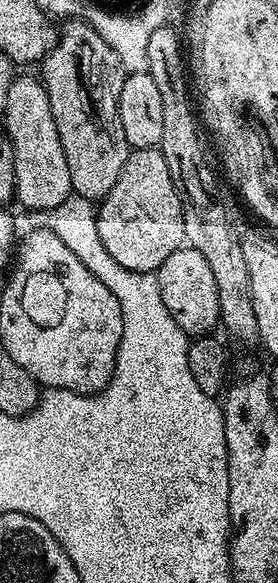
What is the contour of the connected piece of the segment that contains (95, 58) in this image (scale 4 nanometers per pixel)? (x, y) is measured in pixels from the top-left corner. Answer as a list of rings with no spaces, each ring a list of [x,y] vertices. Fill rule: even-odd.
[[[87,19],[71,20],[67,21],[69,24],[65,28],[59,29],[56,45],[44,55],[38,76],[50,98],[50,114],[54,114],[62,154],[66,154],[66,166],[70,166],[73,193],[99,202],[110,194],[110,190],[114,190],[114,182],[118,182],[130,151],[126,134],[122,131],[122,118],[118,118],[118,98],[126,73],[118,54],[110,50],[110,42],[106,42],[106,38],[102,38]]]

